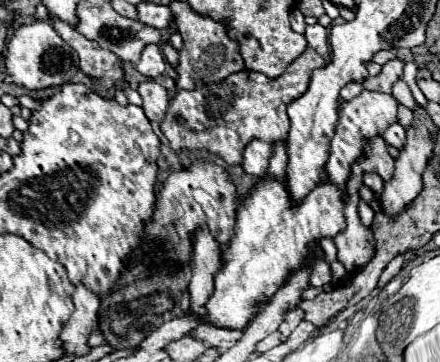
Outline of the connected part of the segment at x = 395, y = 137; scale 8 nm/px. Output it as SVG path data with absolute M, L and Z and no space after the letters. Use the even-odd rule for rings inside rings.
M396 122L384 132L382 137L389 145L402 149L406 142L406 130Z

